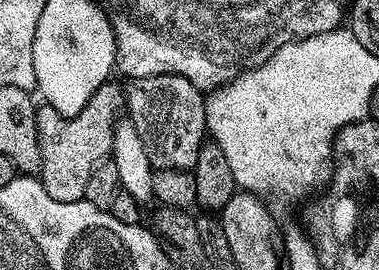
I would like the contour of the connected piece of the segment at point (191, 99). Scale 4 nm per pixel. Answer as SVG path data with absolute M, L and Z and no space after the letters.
M172 74L130 80L125 93L125 111L128 113L129 123L133 124L136 134L140 134L140 142L144 142L144 150L148 150L148 158L153 168L193 169L197 155L208 136L203 93L196 86L192 86L188 78Z

